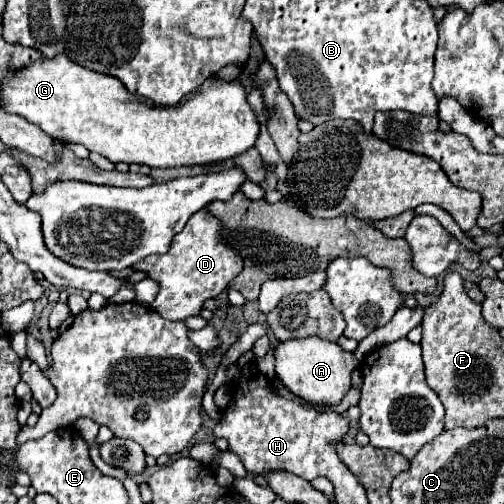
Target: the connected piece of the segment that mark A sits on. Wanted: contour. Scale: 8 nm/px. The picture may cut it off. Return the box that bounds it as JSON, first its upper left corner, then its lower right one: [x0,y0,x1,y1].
[276,338,356,404]

